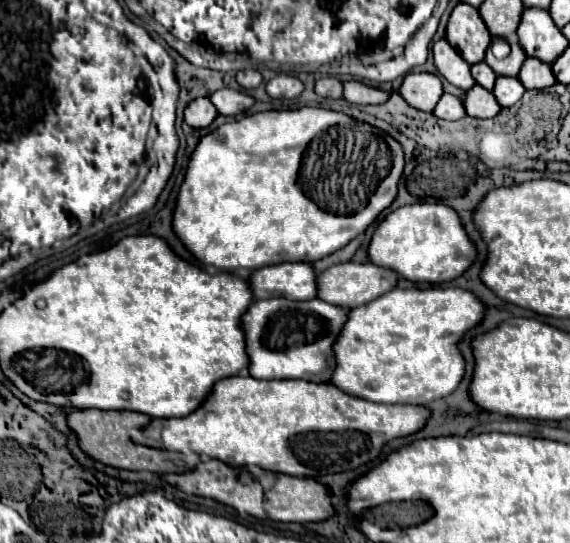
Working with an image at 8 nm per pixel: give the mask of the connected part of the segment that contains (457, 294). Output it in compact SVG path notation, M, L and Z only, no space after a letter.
M440 287L440 289L392 289L392 291L384 293L382 297L374 299L372 303L368 303L368 305L364 305L364 307L356 307L356 309L352 309L352 311L348 313L348 321L344 323L344 327L342 327L342 331L340 331L338 339L336 339L336 343L332 345L334 357L336 357L336 369L334 369L334 375L332 375L330 383L332 383L334 387L342 389L342 391L348 393L348 395L358 395L360 399L374 401L374 403L428 405L428 403L432 403L432 401L436 401L436 399L444 399L444 397L448 397L448 395L458 387L458 383L460 383L460 379L462 379L462 375L464 375L464 359L462 359L462 355L460 355L460 351L458 351L456 345L458 345L460 337L484 317L484 309L486 309L486 307L482 305L482 301L480 301L474 293L464 291L464 289L458 289L458 287L448 287L448 289L444 289L444 287Z

